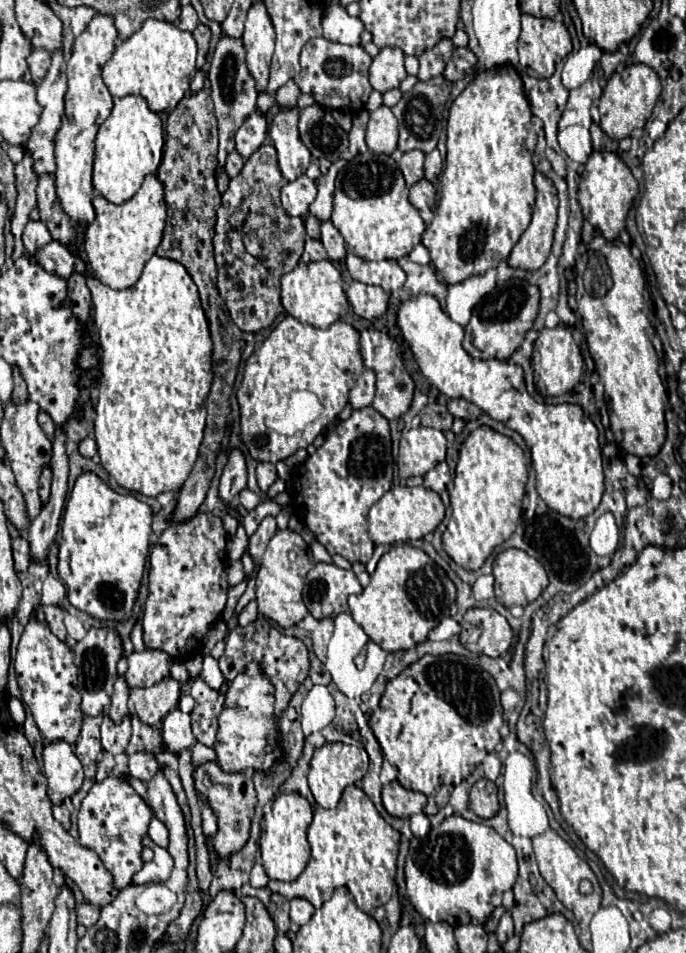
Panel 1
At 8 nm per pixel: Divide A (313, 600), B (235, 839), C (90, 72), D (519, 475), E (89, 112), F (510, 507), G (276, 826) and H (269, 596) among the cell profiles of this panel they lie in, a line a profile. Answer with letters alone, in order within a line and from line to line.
A
B
C E
D F
G
H

